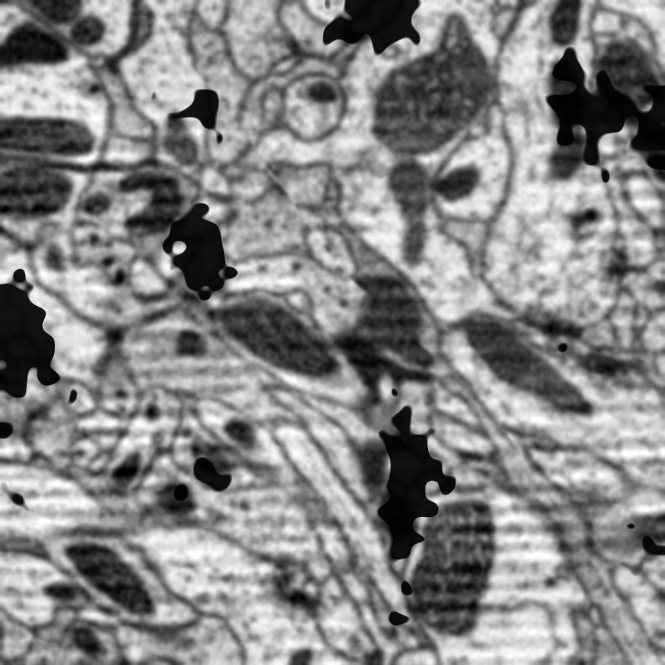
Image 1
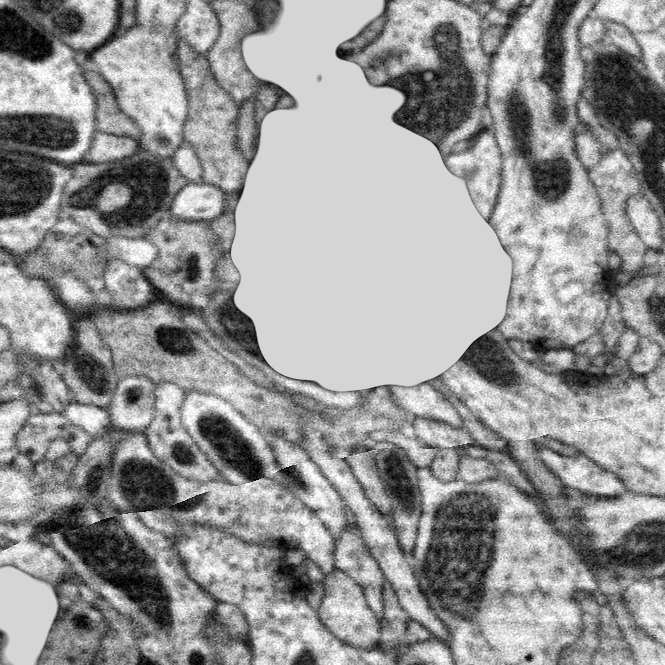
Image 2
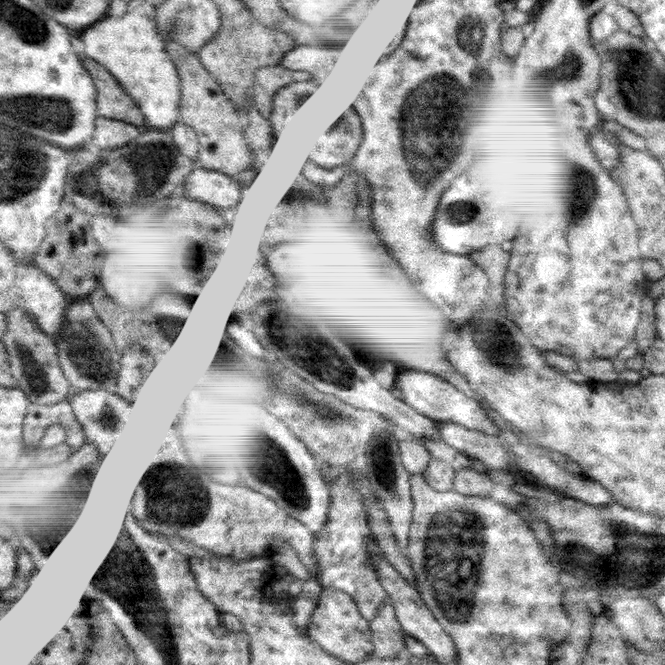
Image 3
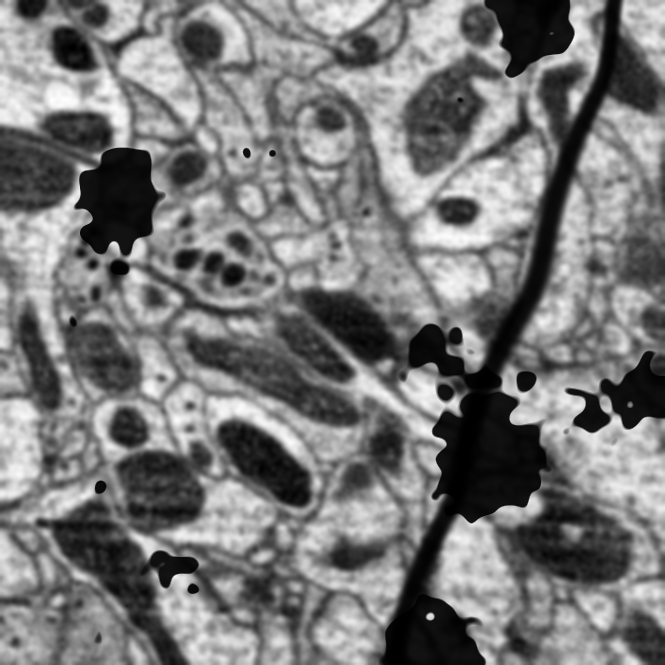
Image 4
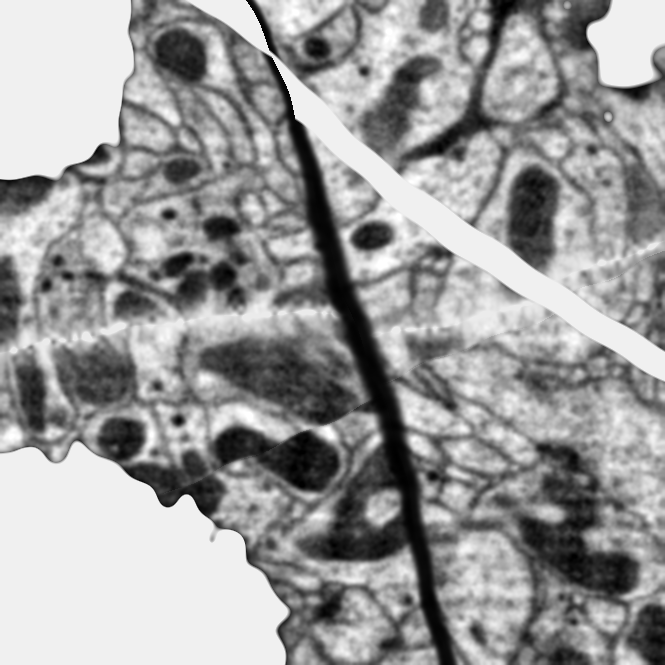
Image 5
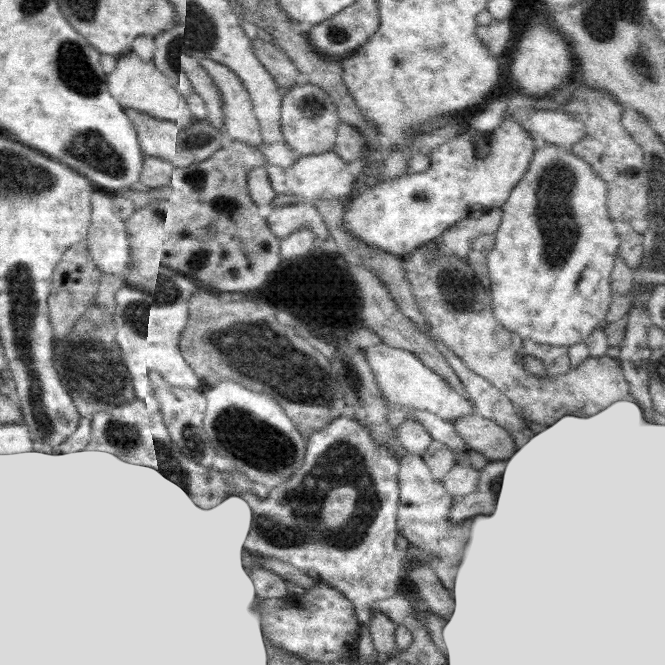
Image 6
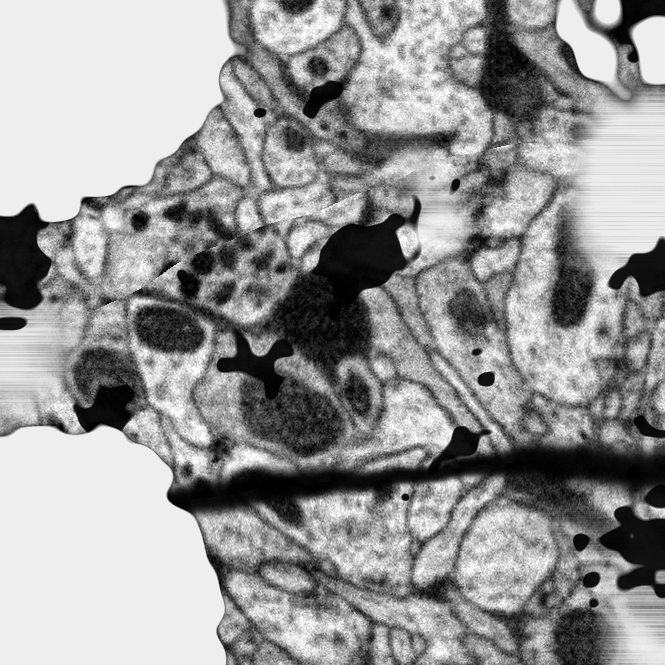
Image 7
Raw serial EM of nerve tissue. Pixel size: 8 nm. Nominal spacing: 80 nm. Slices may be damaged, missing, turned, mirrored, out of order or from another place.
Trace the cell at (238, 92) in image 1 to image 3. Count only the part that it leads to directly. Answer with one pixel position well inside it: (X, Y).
(219, 129)

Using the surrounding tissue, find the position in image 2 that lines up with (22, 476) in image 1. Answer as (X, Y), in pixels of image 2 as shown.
(0, 470)

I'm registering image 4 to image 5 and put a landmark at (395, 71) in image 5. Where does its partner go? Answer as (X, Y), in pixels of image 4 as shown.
(441, 72)

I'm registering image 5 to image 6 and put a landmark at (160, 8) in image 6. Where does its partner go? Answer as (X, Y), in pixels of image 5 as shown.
(150, 4)

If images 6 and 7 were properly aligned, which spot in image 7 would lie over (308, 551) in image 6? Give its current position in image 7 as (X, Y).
(324, 541)

